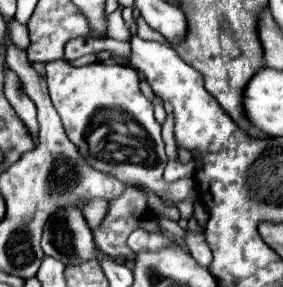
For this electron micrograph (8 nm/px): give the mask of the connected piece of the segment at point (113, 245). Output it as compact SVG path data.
M128 186L124 194L110 202L110 210L102 224L94 232L94 242L112 258L134 260L134 252L126 246L126 238L138 228L138 220L144 216L146 196L142 190Z

